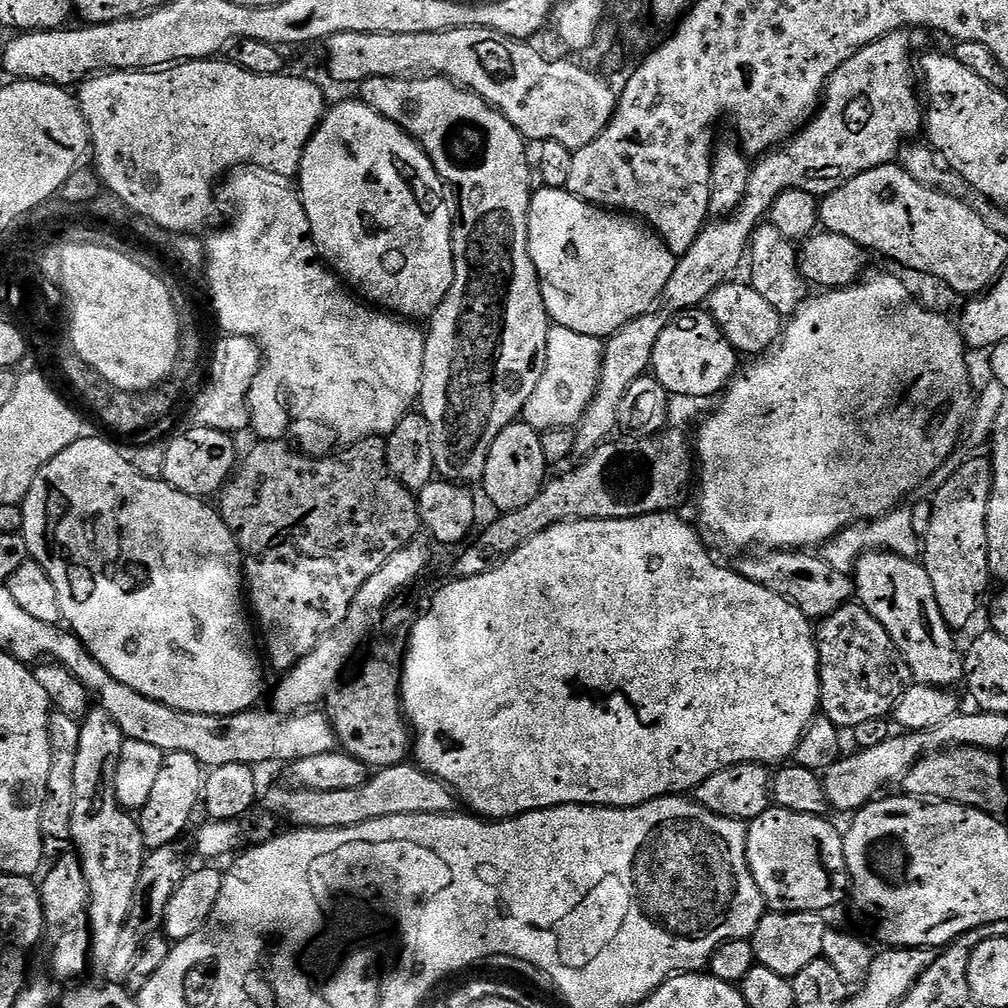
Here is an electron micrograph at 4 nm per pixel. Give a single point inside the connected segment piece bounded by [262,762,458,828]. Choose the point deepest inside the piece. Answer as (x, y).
(400, 789)

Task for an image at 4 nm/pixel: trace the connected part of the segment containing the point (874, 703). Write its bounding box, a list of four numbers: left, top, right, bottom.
[815,602,913,730]

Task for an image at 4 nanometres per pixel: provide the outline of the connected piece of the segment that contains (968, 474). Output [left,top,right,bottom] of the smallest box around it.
[922,454,992,630]

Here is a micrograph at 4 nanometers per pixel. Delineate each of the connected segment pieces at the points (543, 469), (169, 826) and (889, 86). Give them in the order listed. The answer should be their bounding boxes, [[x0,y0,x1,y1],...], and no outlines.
[[482,422,550,513],[138,752,206,850],[574,30,926,458]]

